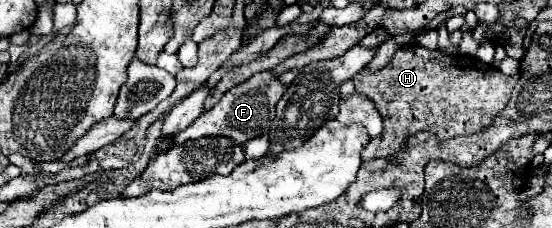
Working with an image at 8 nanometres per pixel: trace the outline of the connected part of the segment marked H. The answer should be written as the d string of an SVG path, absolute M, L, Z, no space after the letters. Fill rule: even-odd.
M422 45L400 47L384 69L370 71L368 67L364 67L362 71L356 73L356 79L352 79L356 91L368 95L384 119L382 135L370 139L368 147L364 149L362 161L392 159L396 153L406 149L408 137L416 135L418 131L432 131L440 139L450 139L456 135L472 135L482 131L508 105L516 79L518 79L516 75L504 75L492 65L456 65L454 61L450 61L450 55L444 55L440 51L430 51Z

